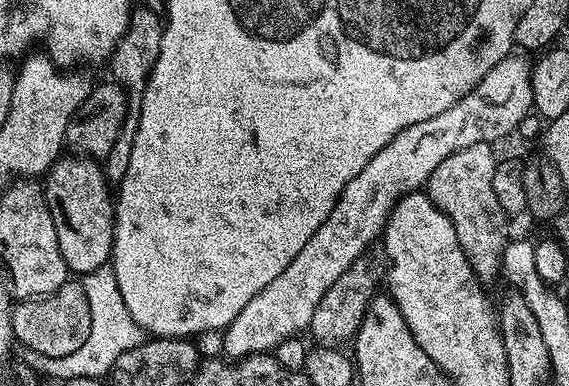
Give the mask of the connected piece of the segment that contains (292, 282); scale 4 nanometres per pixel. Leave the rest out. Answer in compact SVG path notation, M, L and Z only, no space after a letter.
M512 55L501 59L465 99L457 99L449 111L425 119L425 123L413 123L405 127L341 191L329 219L313 231L313 239L297 251L297 259L265 287L233 319L233 323L222 330L223 349L228 358L242 359L254 353L270 354L285 339L302 334L310 326L317 303L341 279L341 275L356 259L368 252L371 244L380 240L396 201L407 193L422 190L437 163L445 163L453 151L461 147L473 147L473 143L496 143L518 130L521 122L533 113L533 87L531 86L531 65L523 57Z

